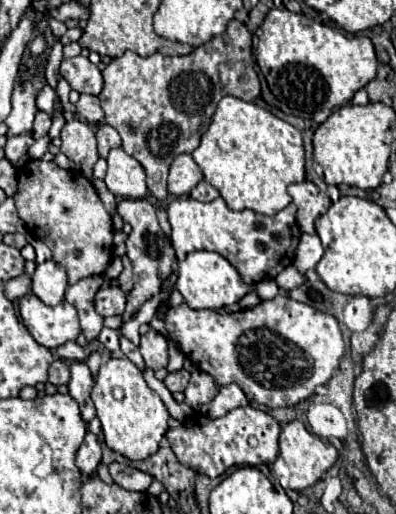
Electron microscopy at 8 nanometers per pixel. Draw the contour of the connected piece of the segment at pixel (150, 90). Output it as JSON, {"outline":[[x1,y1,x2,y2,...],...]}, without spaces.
{"outline":[[237,19,229,21,225,33,215,35,211,41,195,47,189,55,169,57,169,55,155,53,149,57,141,57,137,53,127,51,121,57,111,59,109,65,105,65,105,69,101,71,105,85,103,85,103,91,99,93,99,101,105,111,105,123,109,123,119,131,123,139,123,145,121,145,123,151,135,157,143,165,147,175,147,187,157,199,167,197,167,171,171,161,177,155,189,153,199,145,201,133,207,129,207,123,211,121,217,109,217,103,225,95,233,95,243,101,253,101,255,97,259,97,261,93,259,77,251,65,255,65,251,33]]}

